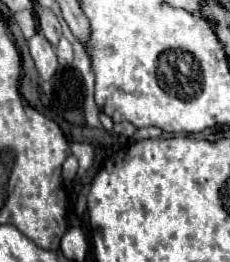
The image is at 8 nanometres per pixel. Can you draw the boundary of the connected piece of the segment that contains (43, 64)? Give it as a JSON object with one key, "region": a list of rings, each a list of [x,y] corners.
{"region":[[[35,33],[31,39],[27,39],[27,45],[29,45],[31,57],[35,61],[35,69],[39,71],[41,79],[49,81],[57,71],[55,49],[51,47],[51,43],[41,33]]]}

